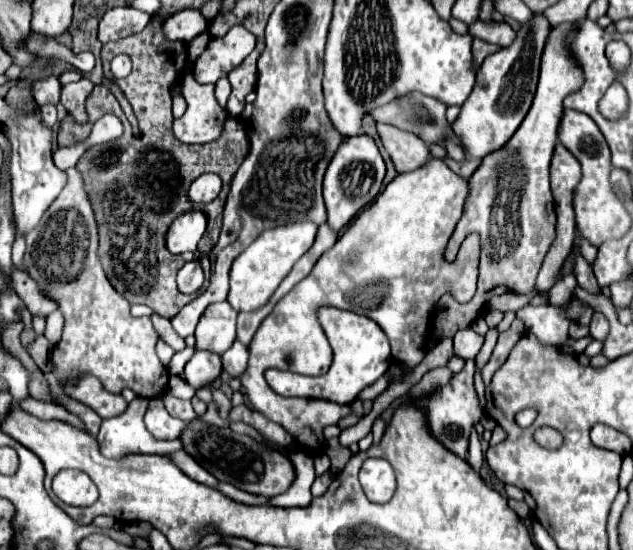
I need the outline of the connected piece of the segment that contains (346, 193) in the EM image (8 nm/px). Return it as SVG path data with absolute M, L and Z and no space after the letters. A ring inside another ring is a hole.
M360 134L340 144L324 176L324 202L328 210L328 224L336 232L340 232L366 204L370 204L378 196L384 174L386 174L386 164L372 136Z

